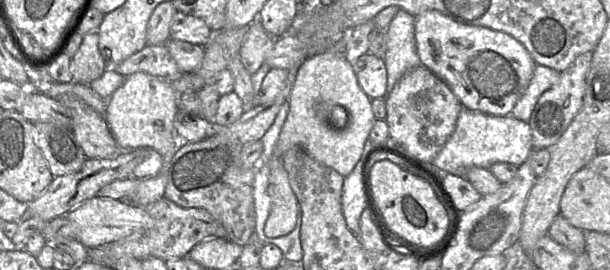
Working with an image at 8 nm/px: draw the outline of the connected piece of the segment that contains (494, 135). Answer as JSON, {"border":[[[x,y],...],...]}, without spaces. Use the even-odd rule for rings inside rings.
{"border":[[[463,107],[454,132],[433,159],[433,165],[442,173],[465,177],[471,167],[489,169],[496,162],[508,162],[519,166],[527,160],[532,150],[532,134],[528,122],[511,115],[488,115]]]}

